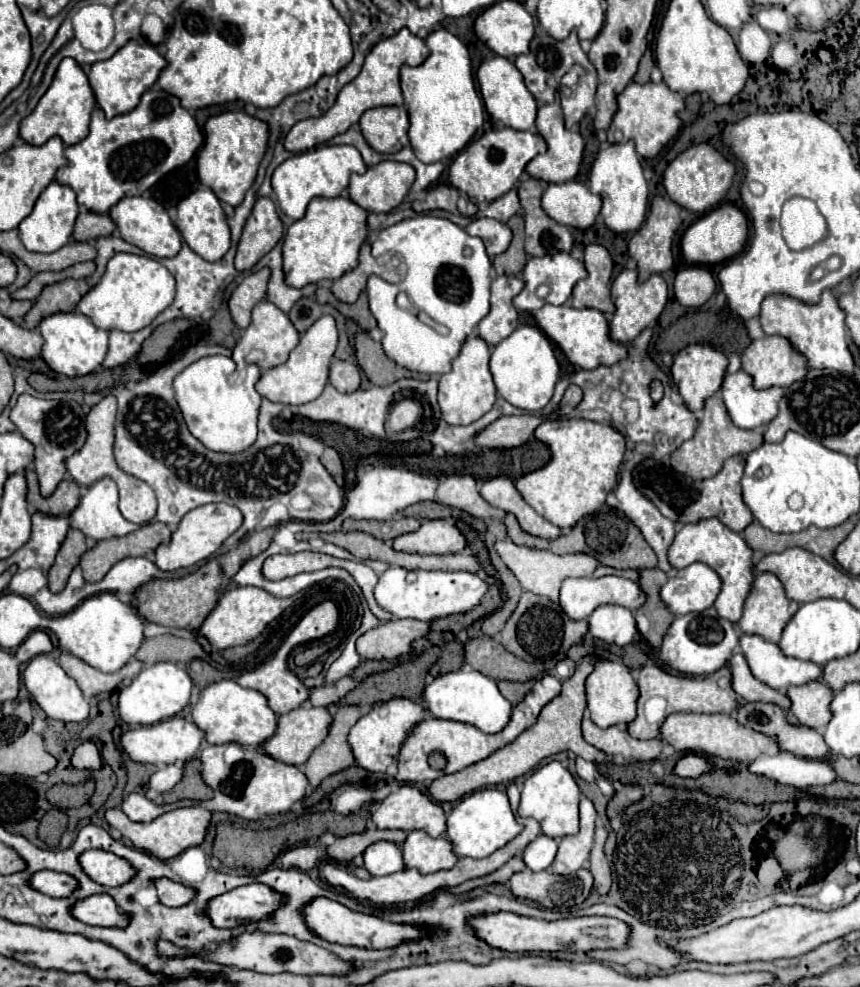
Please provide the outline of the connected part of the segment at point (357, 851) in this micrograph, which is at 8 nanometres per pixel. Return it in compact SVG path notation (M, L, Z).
M365 830L361 834L351 834L337 838L329 848L327 854L337 860L337 862L351 862L355 856L361 856L367 846L379 842L379 840L389 840L395 844L403 844L407 834L403 830Z

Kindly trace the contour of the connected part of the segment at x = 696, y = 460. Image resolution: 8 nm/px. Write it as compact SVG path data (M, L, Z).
M713 394L711 398L705 400L705 408L703 408L703 416L699 420L699 426L697 426L697 432L691 440L683 442L673 454L671 454L671 468L677 472L677 474L683 474L691 480L703 480L703 478L711 478L715 476L723 462L735 454L749 454L753 452L757 446L763 444L763 434L759 430L743 430L743 428L737 428L733 424L733 420L729 418L727 410L725 410L725 404L723 404L723 398L719 394Z

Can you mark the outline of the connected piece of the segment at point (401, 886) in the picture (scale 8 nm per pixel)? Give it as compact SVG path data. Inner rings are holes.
M519 818L519 822L523 824L523 832L513 838L513 842L505 844L501 850L493 852L489 858L481 858L481 860L475 860L475 858L459 858L459 862L455 864L455 868L451 870L439 870L439 872L433 872L433 874L421 874L419 870L413 870L413 868L405 868L397 874L389 874L389 876L381 876L381 878L371 878L371 880L361 880L345 870L339 870L335 868L333 864L325 864L323 866L323 876L325 880L331 884L331 886L343 886L347 892L351 892L355 898L359 900L371 900L375 904L381 904L381 906L393 906L393 904L405 904L405 902L417 902L421 898L425 898L427 894L431 892L437 892L437 890L445 890L445 888L453 888L453 886L459 886L461 882L465 880L471 880L471 878L481 878L481 876L487 876L495 870L499 870L505 862L509 862L513 856L521 854L527 844L531 844L539 834L541 834L541 824L535 820L535 818Z

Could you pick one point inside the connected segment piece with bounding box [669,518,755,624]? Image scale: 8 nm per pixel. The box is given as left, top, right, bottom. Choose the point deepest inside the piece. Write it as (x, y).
(709, 541)

